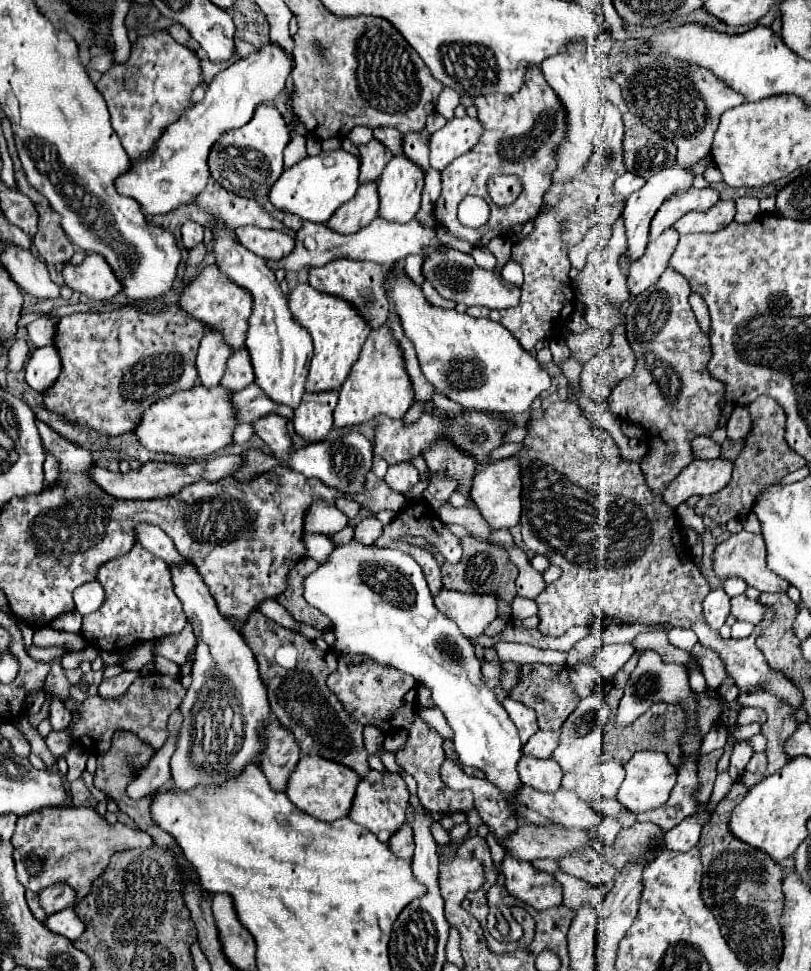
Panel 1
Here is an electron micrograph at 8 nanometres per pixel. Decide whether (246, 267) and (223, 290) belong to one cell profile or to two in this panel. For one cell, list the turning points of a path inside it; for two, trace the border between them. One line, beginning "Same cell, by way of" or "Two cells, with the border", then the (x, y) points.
Two cells, with the border (219, 267), (223, 275), (226, 275), (227, 279), (231, 280), (231, 283), (236, 283), (239, 287), (245, 288), (250, 292)

